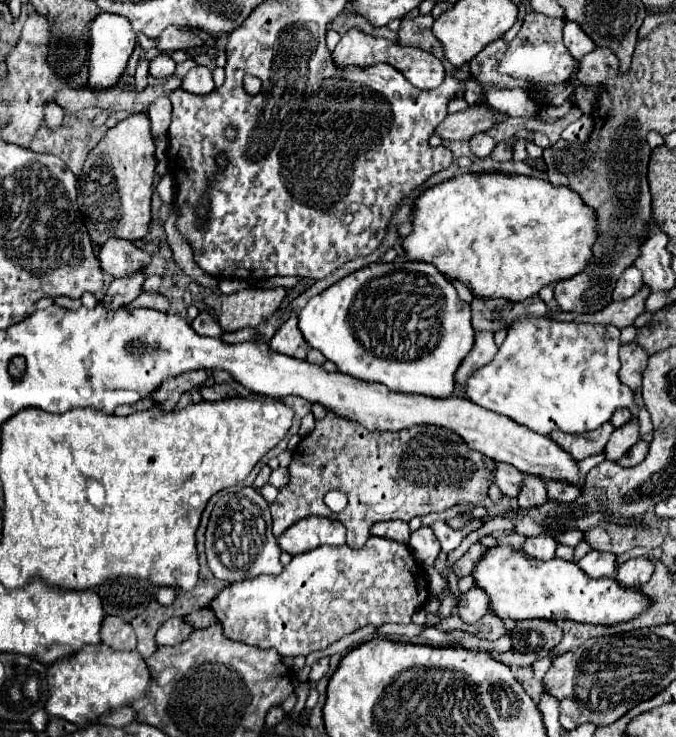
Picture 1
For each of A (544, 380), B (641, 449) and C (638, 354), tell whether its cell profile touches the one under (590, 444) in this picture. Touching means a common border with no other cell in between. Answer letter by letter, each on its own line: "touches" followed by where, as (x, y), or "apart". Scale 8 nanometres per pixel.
A: touches (580, 433)
B: apart
C: apart

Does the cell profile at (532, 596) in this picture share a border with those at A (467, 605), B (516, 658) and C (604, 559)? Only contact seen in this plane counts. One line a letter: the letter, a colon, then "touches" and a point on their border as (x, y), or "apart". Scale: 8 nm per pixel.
A: touches (488, 596)
B: apart
C: touches (589, 575)

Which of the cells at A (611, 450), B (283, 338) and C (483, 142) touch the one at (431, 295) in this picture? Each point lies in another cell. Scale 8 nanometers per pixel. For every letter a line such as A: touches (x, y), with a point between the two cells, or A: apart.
A: apart
B: touches (301, 332)
C: apart

